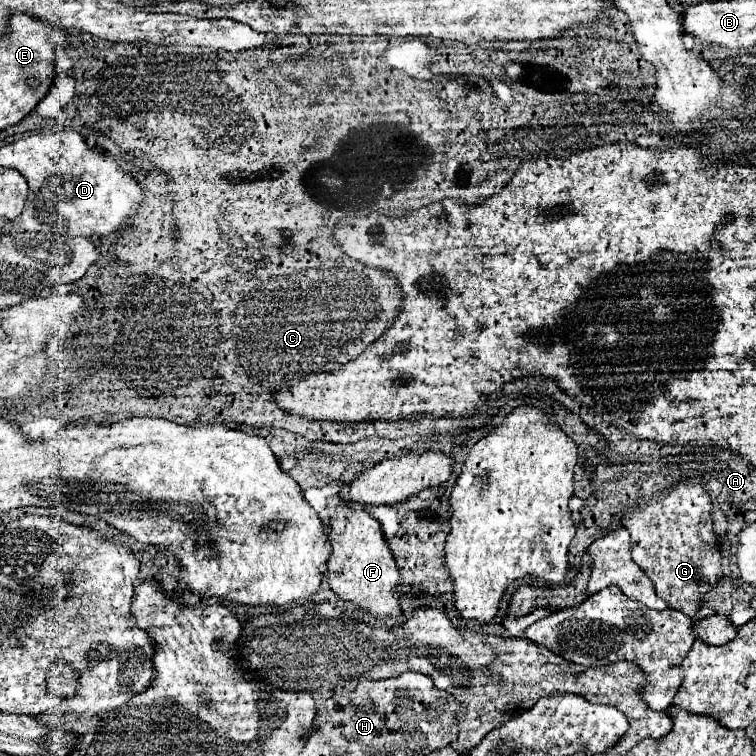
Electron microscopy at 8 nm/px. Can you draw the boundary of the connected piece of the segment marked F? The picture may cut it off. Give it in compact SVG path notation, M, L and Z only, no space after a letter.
M333 498L331 514L331 556L327 562L327 580L335 596L343 602L365 610L373 618L397 618L399 608L399 570L395 558L383 538L381 524L369 514L369 510L351 510L341 506L341 498Z

